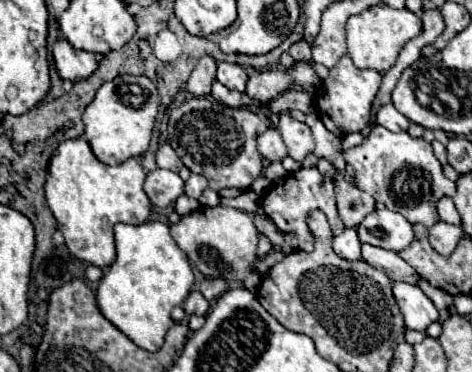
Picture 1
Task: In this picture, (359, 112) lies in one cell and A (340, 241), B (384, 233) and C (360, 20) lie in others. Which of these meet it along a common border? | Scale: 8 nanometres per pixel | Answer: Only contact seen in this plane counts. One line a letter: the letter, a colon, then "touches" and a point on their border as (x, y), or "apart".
A: apart
B: apart
C: touches (361, 68)

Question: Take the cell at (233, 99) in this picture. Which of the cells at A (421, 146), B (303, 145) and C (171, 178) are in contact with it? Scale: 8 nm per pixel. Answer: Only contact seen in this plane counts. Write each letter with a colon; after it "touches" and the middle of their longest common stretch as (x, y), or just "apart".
A: apart
B: apart
C: apart

